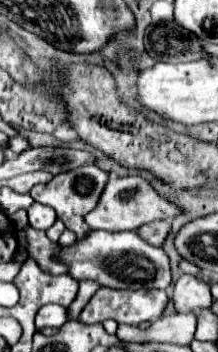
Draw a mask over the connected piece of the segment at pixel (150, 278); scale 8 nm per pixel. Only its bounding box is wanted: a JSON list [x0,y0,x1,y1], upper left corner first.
[60,230,172,290]

